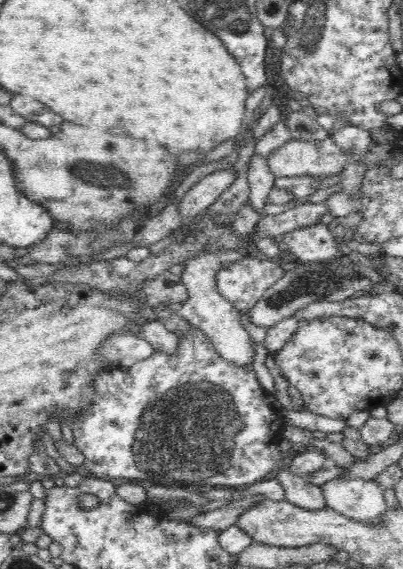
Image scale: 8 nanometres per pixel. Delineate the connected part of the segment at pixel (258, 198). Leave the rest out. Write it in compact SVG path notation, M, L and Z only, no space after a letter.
M254 152L248 163L247 171L247 179L250 187L249 204L261 217L267 215L264 213L264 205L267 203L268 193L275 187L274 179L276 178L270 172L268 162L261 155Z

